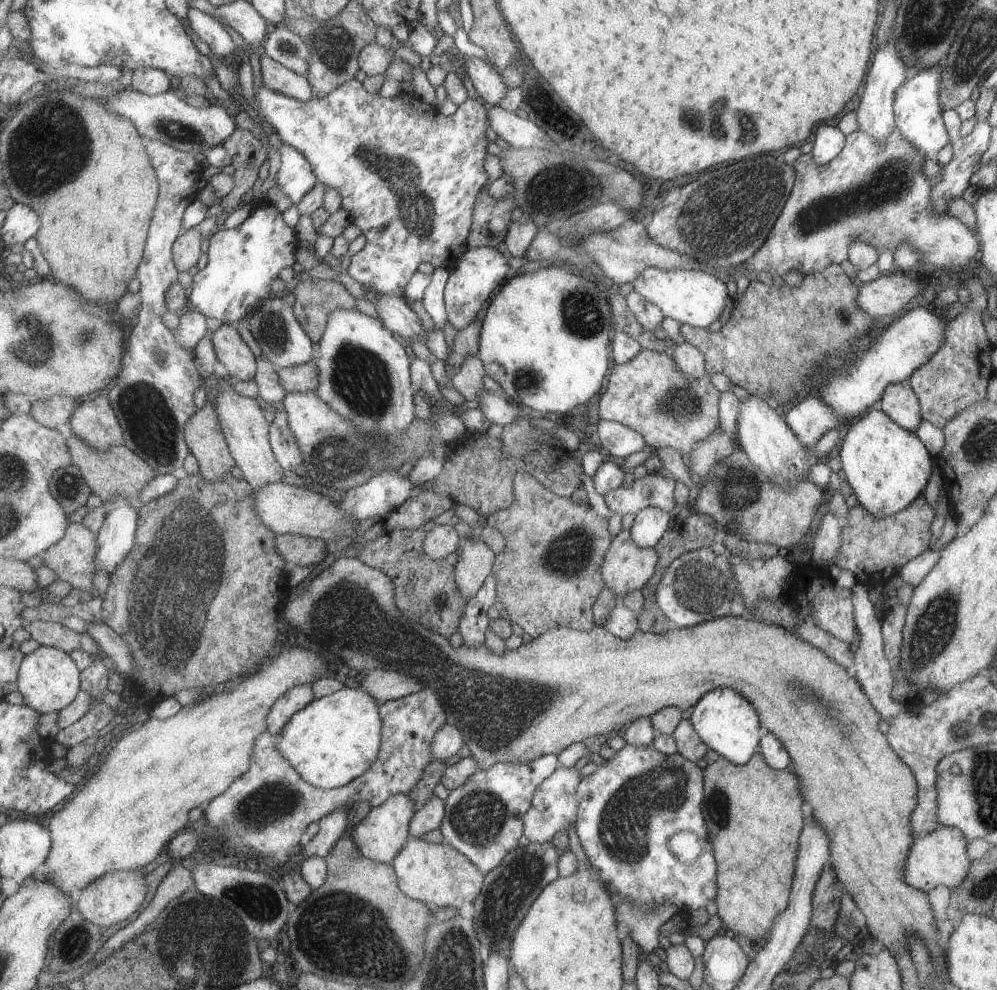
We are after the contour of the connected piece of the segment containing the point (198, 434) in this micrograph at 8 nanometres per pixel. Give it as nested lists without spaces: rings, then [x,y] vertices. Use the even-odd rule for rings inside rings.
[[[205,404],[193,418],[191,422],[187,422],[187,444],[193,452],[193,456],[199,462],[199,472],[209,480],[209,482],[217,482],[223,480],[227,476],[231,476],[231,470],[237,466],[235,456],[231,452],[231,446],[227,442],[227,436],[223,432],[221,420],[219,420],[219,410],[215,404]]]

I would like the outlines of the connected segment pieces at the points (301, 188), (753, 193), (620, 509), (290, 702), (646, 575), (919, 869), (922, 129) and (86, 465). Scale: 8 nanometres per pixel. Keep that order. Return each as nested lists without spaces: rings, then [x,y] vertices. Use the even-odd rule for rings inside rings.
[[[283,144],[279,148],[279,154],[281,168],[277,170],[277,182],[283,194],[293,204],[301,204],[301,200],[307,198],[307,194],[321,184],[319,176],[315,174],[311,160],[301,150]]]
[[[767,154],[749,158],[743,162],[735,162],[719,170],[705,170],[681,190],[681,198],[675,204],[673,204],[675,198],[671,198],[669,202],[657,204],[653,208],[655,216],[647,226],[647,234],[661,248],[693,258],[701,266],[701,272],[715,274],[715,272],[721,272],[723,268],[731,268],[737,264],[743,266],[745,260],[755,256],[761,250],[763,242],[767,242],[767,238],[771,236],[769,228],[775,230],[773,222],[775,218],[779,218],[779,212],[783,210],[783,206],[787,206],[785,200],[789,190],[791,190],[791,168]],[[745,174],[757,174],[757,176],[755,180],[751,180],[751,184],[747,182],[745,186]]]
[[[645,474],[635,480],[629,488],[619,488],[605,496],[605,502],[613,514],[639,516],[645,508],[659,508],[669,514],[677,514],[677,518],[685,512],[675,506],[675,492],[679,482],[673,478],[663,478],[653,474]]]
[[[301,684],[293,690],[289,690],[285,696],[281,696],[275,706],[271,708],[269,716],[267,716],[267,724],[269,724],[269,732],[273,736],[279,736],[283,732],[283,728],[289,724],[289,720],[305,710],[307,706],[311,706],[311,702],[315,702],[315,686],[313,684]]]
[[[621,530],[605,554],[603,580],[621,602],[629,592],[643,590],[651,578],[655,578],[657,566],[657,548],[641,548],[633,540],[631,532]]]
[[[937,826],[931,834],[925,834],[923,838],[917,836],[911,844],[911,850],[907,852],[907,862],[903,868],[905,882],[921,892],[929,892],[937,884],[947,888],[957,888],[971,872],[971,862],[965,858],[967,842],[969,840],[959,830],[945,826]]]
[[[943,60],[939,62],[939,66],[933,66],[931,70],[923,70],[923,72],[913,72],[899,88],[897,88],[897,92],[895,92],[895,102],[893,102],[893,112],[895,112],[895,130],[899,130],[901,132],[901,136],[921,154],[921,156],[933,156],[933,154],[937,154],[937,150],[941,148],[941,146],[945,146],[947,142],[949,142],[949,132],[947,132],[947,128],[945,128],[945,122],[943,122],[943,114],[941,114],[941,106],[939,106],[939,80],[941,80],[941,64],[943,64]]]
[[[71,434],[67,438],[67,446],[69,446],[75,466],[83,472],[83,478],[87,480],[91,490],[103,500],[103,504],[109,502],[113,496],[129,496],[133,502],[139,502],[137,498],[139,498],[141,490],[151,480],[157,478],[157,472],[153,470],[153,466],[127,446],[111,446],[109,450],[103,452],[103,450],[91,446],[87,440],[83,440],[79,434]]]

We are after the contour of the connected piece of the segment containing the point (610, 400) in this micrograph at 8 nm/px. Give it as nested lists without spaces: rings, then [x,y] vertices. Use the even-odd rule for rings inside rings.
[[[643,348],[643,352],[627,364],[615,364],[609,376],[609,388],[605,390],[599,402],[599,416],[605,422],[617,422],[635,430],[639,436],[645,438],[647,446],[653,450],[671,448],[683,456],[691,456],[697,442],[707,440],[711,434],[715,434],[721,428],[719,426],[719,392],[713,386],[709,374],[703,380],[693,382],[677,368],[675,358],[653,352],[651,348]]]

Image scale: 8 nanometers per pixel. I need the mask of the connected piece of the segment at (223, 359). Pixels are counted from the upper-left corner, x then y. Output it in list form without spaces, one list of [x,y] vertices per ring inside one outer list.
[[[225,324],[213,334],[213,344],[219,362],[227,368],[233,380],[243,380],[243,382],[255,380],[255,376],[259,374],[259,360],[257,354],[251,350],[251,346],[243,340],[239,328]]]

